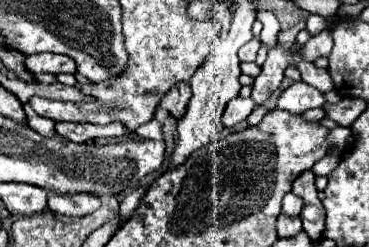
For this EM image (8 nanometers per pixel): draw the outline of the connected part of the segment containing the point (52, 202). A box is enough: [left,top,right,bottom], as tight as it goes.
[47,195,101,215]

